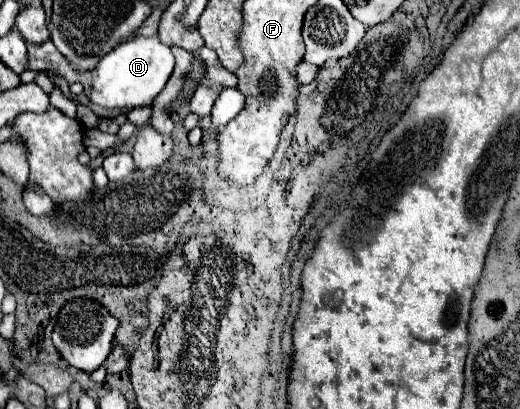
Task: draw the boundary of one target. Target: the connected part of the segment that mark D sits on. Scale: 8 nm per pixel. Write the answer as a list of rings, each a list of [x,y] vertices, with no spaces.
[[[136,36],[128,42],[118,44],[108,56],[100,60],[94,68],[92,80],[92,94],[88,96],[94,104],[104,108],[136,108],[152,104],[152,100],[162,92],[170,74],[174,70],[174,54],[170,46],[164,46],[154,36]]]

